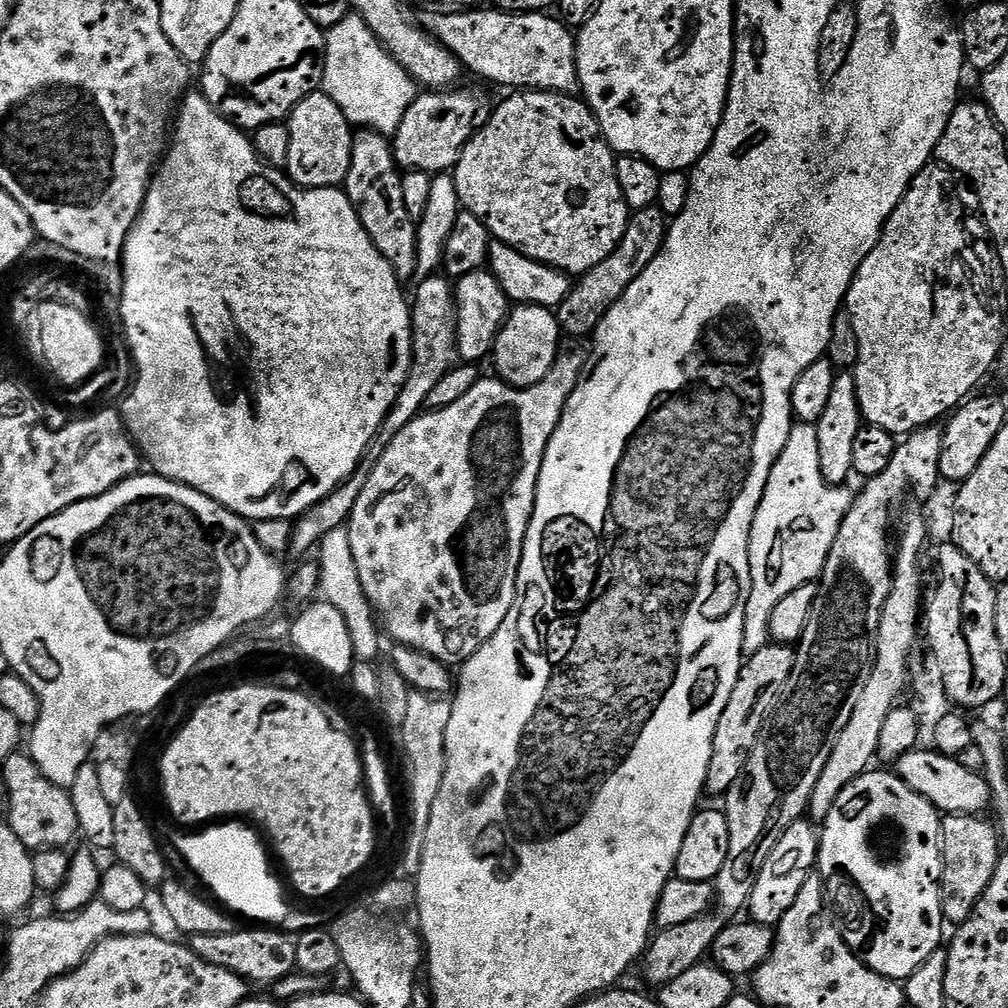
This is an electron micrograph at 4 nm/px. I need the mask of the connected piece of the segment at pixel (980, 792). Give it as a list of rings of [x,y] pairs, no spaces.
[[[913,750],[895,761],[895,775],[905,780],[922,798],[926,798],[944,814],[980,814],[990,804],[988,781],[978,772],[966,770],[959,759],[931,750]]]

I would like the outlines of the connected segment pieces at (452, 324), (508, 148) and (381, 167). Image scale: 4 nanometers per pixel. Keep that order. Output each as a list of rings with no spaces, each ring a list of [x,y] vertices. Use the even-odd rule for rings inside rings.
[[[447,275],[428,276],[416,288],[416,301],[410,304],[412,313],[412,352],[416,356],[416,365],[412,368],[412,380],[404,384],[392,413],[381,422],[380,428],[387,434],[403,430],[415,416],[421,415],[427,394],[433,385],[444,377],[453,367],[454,353],[458,348],[456,322],[458,309],[454,299],[454,284]]]
[[[516,90],[505,96],[508,97],[493,110],[492,117],[485,124],[483,121],[469,135],[464,147],[458,153],[458,159],[454,164],[454,179],[456,181],[461,209],[476,216],[499,243],[521,252],[526,258],[532,258],[569,274],[583,274],[588,272],[591,268],[596,268],[600,264],[603,264],[616,251],[618,229],[627,221],[630,215],[629,209],[624,203],[624,197],[620,195],[620,187],[616,185],[614,153],[607,146],[596,148],[597,137],[595,135],[593,135],[594,137],[587,136],[578,125],[568,124],[572,120],[572,111],[575,110],[576,104],[574,101],[568,100],[572,98],[569,98],[567,95],[558,92]]]
[[[360,130],[357,133],[352,140],[352,157],[348,160],[348,173],[344,176],[344,184],[342,183],[343,191],[348,201],[352,203],[353,210],[366,230],[366,234],[374,242],[374,246],[386,258],[386,262],[390,262],[390,266],[396,271],[401,281],[408,282],[408,279],[415,274],[416,268],[418,269],[417,225],[410,219],[404,205],[404,185],[401,173],[398,171],[396,157],[392,155],[392,145],[389,137],[381,136],[379,132]]]

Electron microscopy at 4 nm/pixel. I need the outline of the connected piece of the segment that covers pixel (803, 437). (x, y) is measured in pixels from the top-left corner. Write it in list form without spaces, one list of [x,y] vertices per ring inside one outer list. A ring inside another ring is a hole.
[[[793,423],[782,454],[774,462],[770,470],[770,478],[766,482],[766,490],[762,494],[762,502],[754,514],[754,522],[750,530],[748,553],[750,554],[750,574],[752,575],[752,593],[746,606],[744,619],[744,653],[751,655],[770,644],[769,628],[771,615],[779,600],[791,591],[798,590],[804,584],[815,581],[824,570],[824,563],[830,554],[830,546],[848,511],[850,492],[847,487],[828,484],[822,478],[818,466],[818,434],[815,424]]]

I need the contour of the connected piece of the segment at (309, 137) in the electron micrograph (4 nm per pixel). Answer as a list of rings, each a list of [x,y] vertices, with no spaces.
[[[323,91],[307,93],[292,107],[286,117],[289,134],[289,154],[286,175],[293,184],[302,188],[326,188],[332,180],[332,143],[336,140],[336,127],[345,123],[340,107]]]

